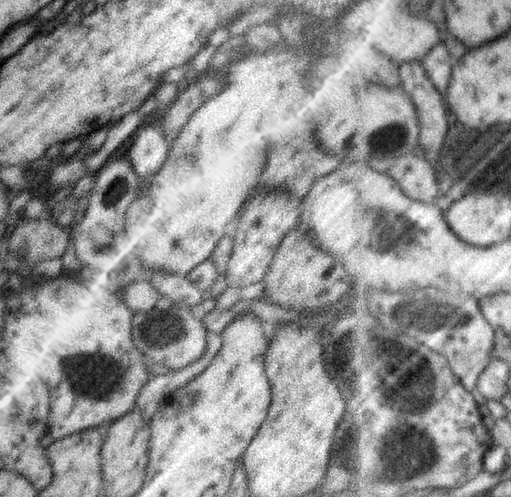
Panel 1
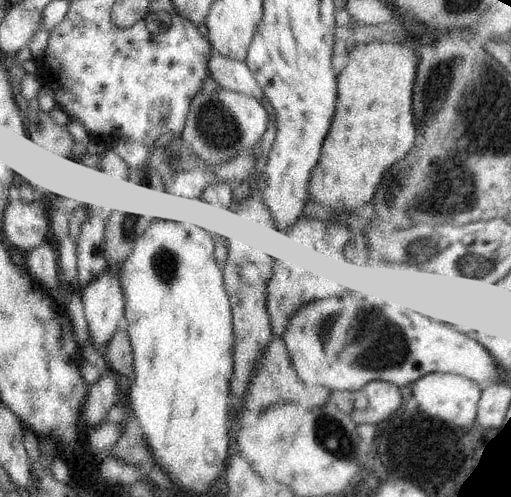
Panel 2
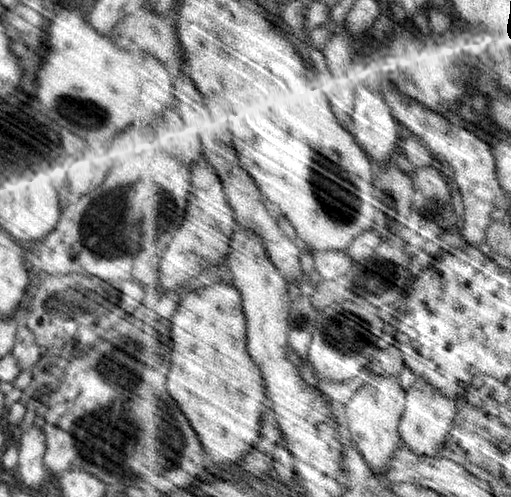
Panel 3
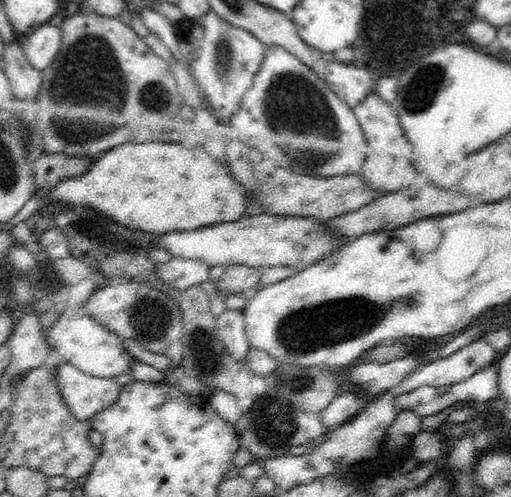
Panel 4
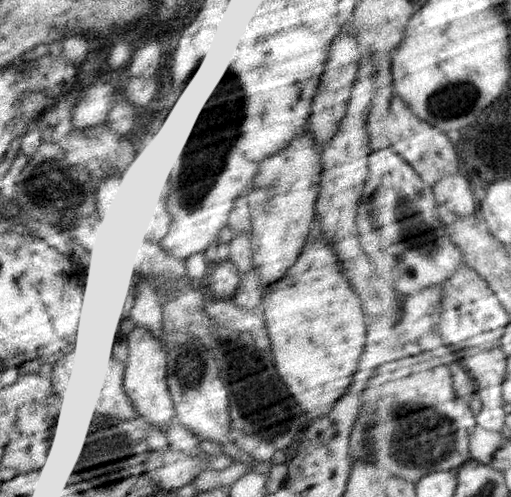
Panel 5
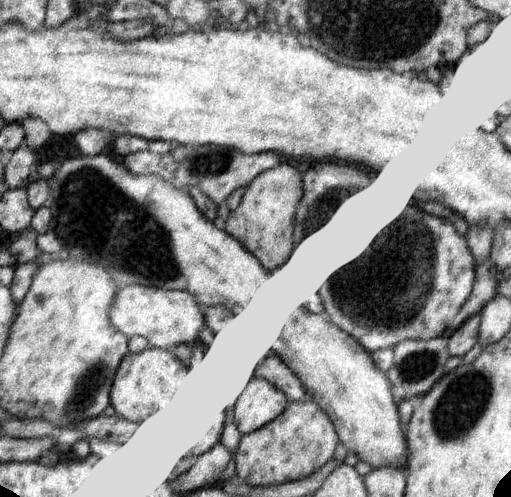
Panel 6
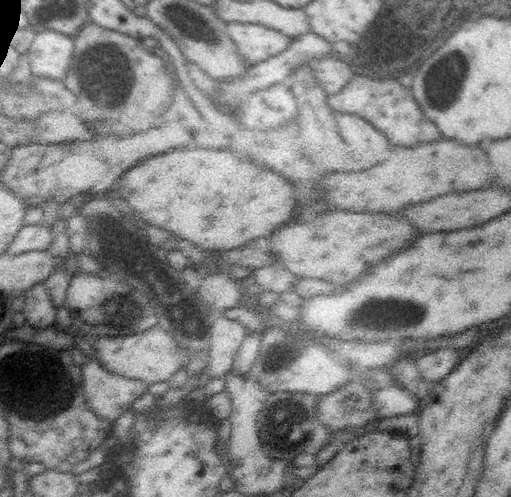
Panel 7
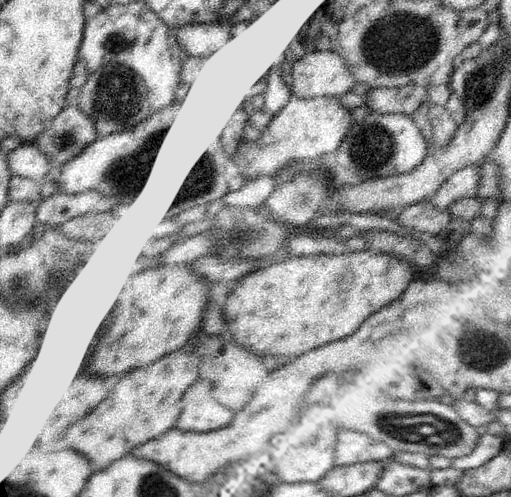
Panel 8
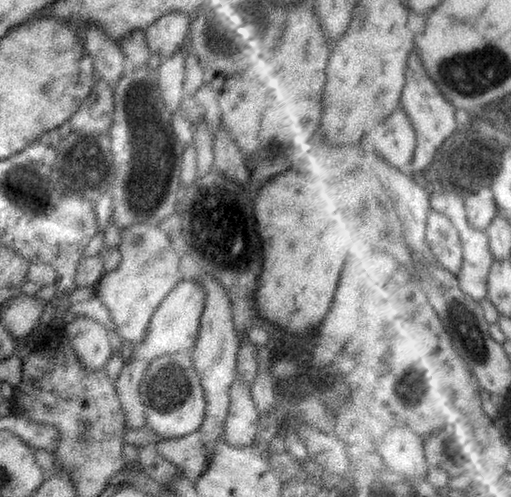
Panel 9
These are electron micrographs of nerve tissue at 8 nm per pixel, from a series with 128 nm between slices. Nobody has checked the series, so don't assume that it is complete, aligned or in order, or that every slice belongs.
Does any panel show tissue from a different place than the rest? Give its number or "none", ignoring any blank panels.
6

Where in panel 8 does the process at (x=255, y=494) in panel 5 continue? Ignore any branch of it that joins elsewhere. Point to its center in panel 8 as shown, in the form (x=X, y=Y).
(x=461, y=182)

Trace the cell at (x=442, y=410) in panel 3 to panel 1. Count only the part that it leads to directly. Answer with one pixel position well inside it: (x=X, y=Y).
(x=74, y=461)

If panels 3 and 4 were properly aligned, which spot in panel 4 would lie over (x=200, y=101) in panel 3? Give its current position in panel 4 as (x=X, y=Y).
(x=411, y=218)

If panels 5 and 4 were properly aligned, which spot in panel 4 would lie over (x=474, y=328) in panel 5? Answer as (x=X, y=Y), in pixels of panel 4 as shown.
(x=212, y=48)

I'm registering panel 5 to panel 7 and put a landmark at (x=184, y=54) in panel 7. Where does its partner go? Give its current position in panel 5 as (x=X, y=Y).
(x=460, y=356)

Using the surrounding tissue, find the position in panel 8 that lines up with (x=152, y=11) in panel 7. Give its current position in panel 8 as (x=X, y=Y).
(x=473, y=423)

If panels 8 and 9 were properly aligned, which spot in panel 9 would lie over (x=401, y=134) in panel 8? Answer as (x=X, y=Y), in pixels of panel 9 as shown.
(x=166, y=411)

